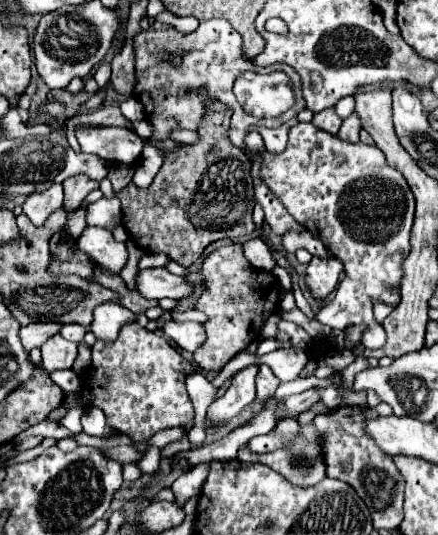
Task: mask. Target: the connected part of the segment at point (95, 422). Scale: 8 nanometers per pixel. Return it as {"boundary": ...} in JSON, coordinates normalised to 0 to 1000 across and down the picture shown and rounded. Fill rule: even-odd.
{"boundary":[[[205,761],[187,776],[187,802],[205,813],[228,813],[228,817],[256,817],[251,794],[242,791],[237,772],[224,761]]]}

